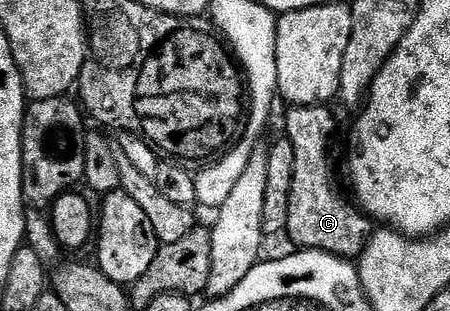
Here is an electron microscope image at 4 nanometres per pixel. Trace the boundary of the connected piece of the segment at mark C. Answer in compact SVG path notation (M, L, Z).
M299 105L291 108L286 117L285 140L294 148L294 166L284 228L299 250L358 259L372 236L372 221L349 200L346 202L334 186L334 161L330 158L330 148L334 145L338 125L328 110L326 105Z

